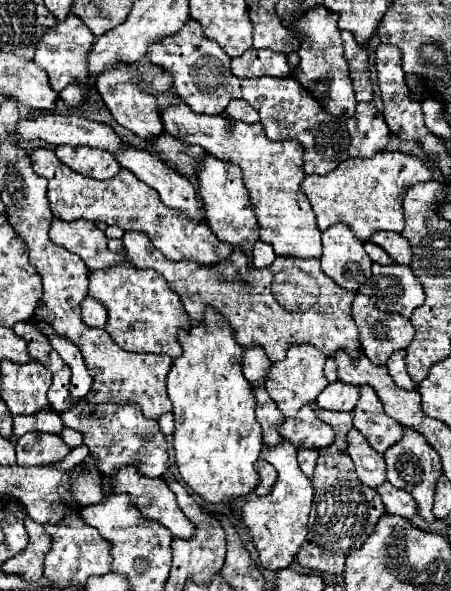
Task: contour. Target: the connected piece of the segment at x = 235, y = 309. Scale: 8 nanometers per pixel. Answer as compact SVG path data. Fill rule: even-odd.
M127 231L123 235L123 247L131 265L139 269L155 269L165 277L167 285L181 297L191 325L199 323L205 305L211 305L225 315L243 347L261 347L271 361L281 361L291 345L301 343L311 343L329 357L337 351L345 351L353 359L361 357L359 329L351 317L355 293L339 287L327 277L319 267L319 259L277 255L269 267L249 269L245 255L235 247L227 261L221 261L215 267L201 267L189 259L169 261L161 257L149 237L137 231ZM307 293L310 297L308 303Z

